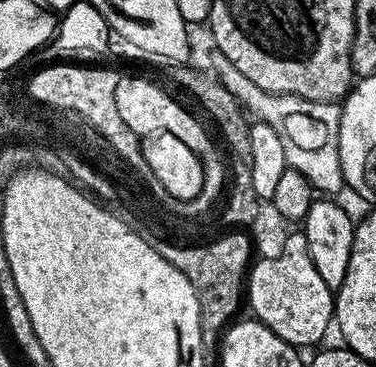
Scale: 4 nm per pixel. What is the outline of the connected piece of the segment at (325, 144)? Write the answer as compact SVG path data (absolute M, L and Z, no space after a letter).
M218 52L212 53L211 66L214 77L225 88L229 88L229 92L233 92L233 96L239 101L239 105L246 108L260 122L268 122L273 128L273 132L277 132L277 137L281 140L281 148L285 148L285 160L290 169L301 172L301 176L305 176L305 180L309 180L309 184L316 191L324 190L324 195L335 196L339 189L344 189L345 183L343 173L341 172L341 160L339 159L339 111L340 107L333 102L307 102L301 96L289 96L288 94L270 94L261 88L257 88L257 84L253 84L253 80L249 80L249 76L241 76L241 72L237 72L237 68L233 68L233 64L229 64L229 60L225 55Z

